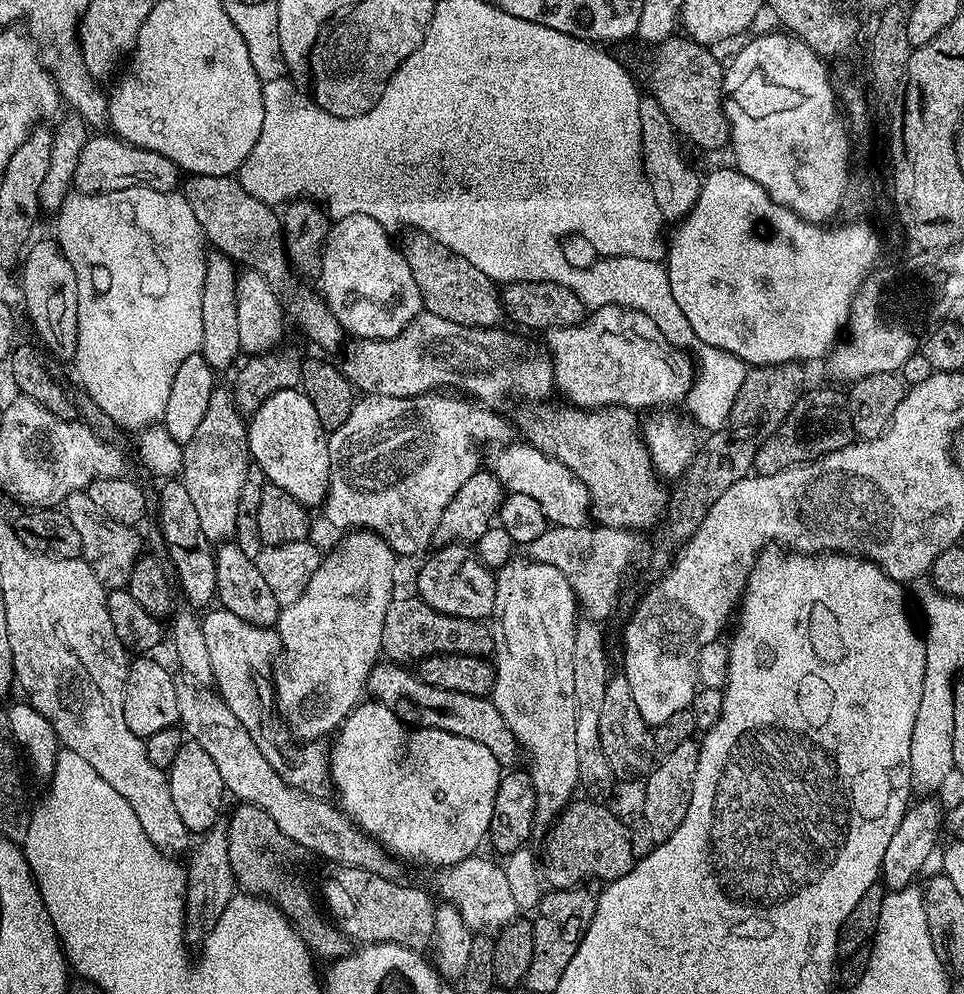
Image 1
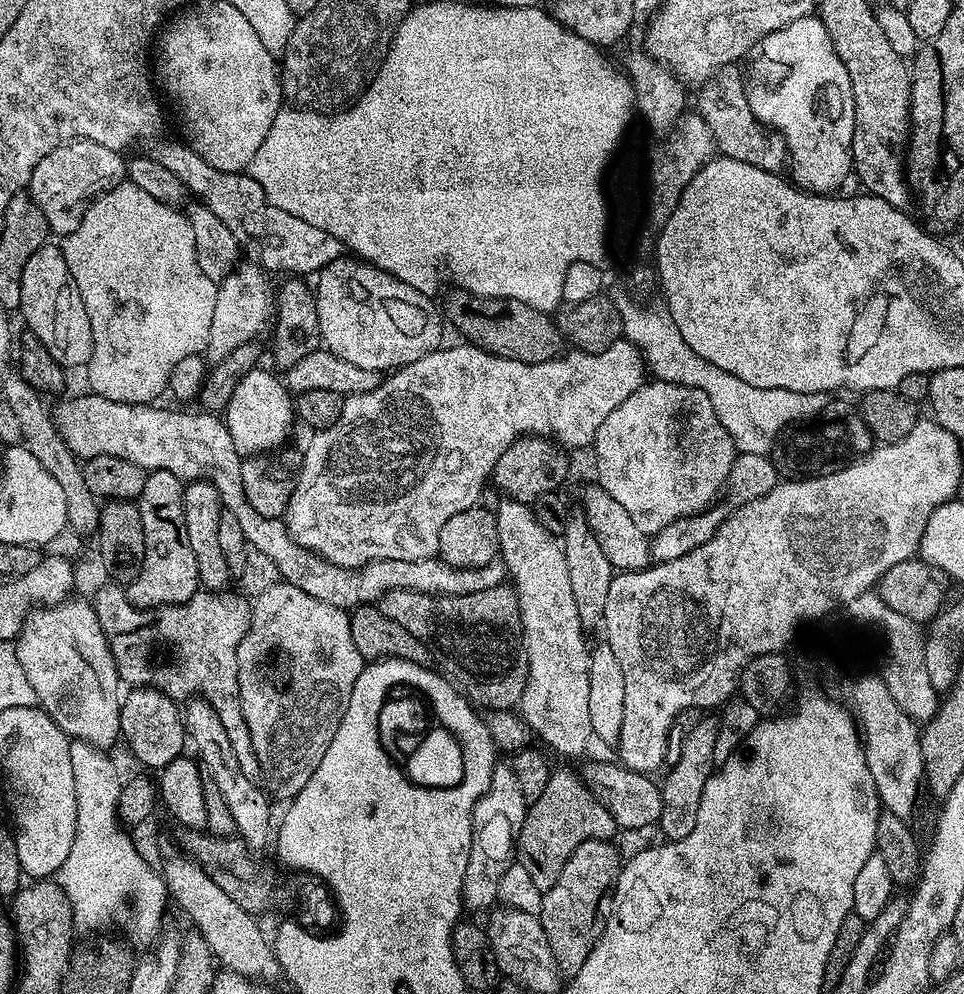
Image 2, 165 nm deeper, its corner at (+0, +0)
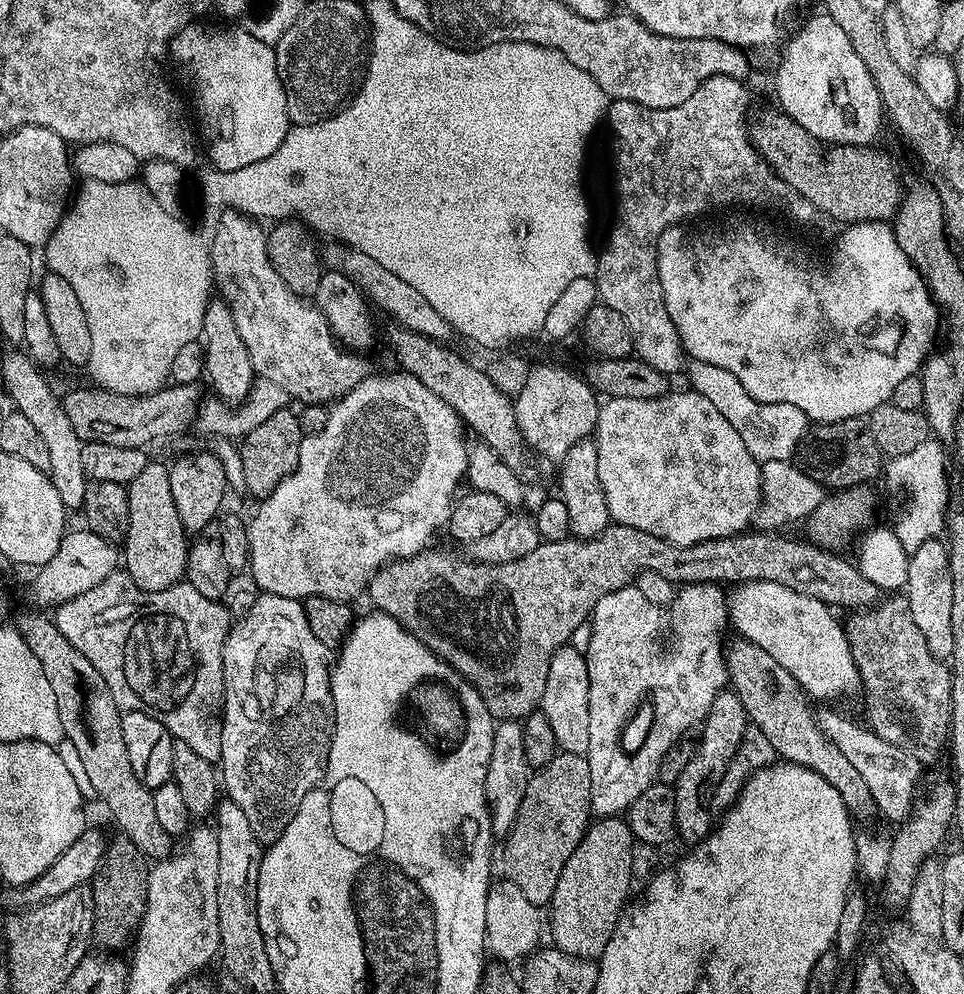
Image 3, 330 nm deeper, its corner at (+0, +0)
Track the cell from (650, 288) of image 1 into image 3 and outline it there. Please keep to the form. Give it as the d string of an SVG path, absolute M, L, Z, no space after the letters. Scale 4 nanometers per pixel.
M692 360L687 365L688 380L695 391L700 392L706 398L710 398L711 404L738 430L742 442L746 442L746 450L758 461L765 460L792 460L795 457L797 448L800 447L800 440L810 427L810 421L798 406L790 406L782 402L770 402L763 404L758 398L750 398L742 382L730 374L730 370L722 370L722 366L710 366L710 362Z

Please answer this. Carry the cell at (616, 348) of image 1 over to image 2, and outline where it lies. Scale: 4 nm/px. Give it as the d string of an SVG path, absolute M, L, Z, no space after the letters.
M623 338L616 340L614 346L606 346L606 350L601 352L568 350L553 360L533 364L495 356L469 342L463 342L452 349L439 347L404 368L397 368L391 374L385 375L374 390L347 397L342 406L342 418L338 418L334 426L311 433L312 441L309 442L308 449L302 452L294 494L290 494L290 502L282 519L298 546L302 546L307 552L316 553L329 564L337 564L339 568L362 568L375 560L421 560L436 556L440 551L438 534L442 526L446 526L446 522L449 518L454 518L454 514L462 514L462 510L475 508L481 503L480 495L484 492L484 483L489 483L498 458L506 454L506 450L514 441L522 436L546 436L565 450L584 448L587 444L589 447L596 439L598 426L606 422L610 410L614 410L614 406L622 406L622 402L626 402L626 398L630 398L630 394L634 394L634 390L641 388L645 382L644 356L640 349Z

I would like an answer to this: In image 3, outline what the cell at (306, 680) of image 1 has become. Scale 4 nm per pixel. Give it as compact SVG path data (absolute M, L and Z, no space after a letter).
M260 594L257 595L257 600L249 606L248 609L244 612L244 617L237 619L231 630L228 632L228 637L224 643L224 707L222 709L222 719L224 725L222 726L222 754L220 755L219 767L222 769L222 784L228 787L228 792L226 792L227 797L235 802L238 807L241 807L242 810L248 815L249 821L251 822L253 834L256 840L260 842L271 842L276 839L277 836L280 836L284 832L284 823L291 817L292 813L295 812L296 807L302 802L302 798L306 798L306 794L312 791L321 780L324 779L324 770L328 766L328 751L332 745L332 730L334 727L334 717L332 715L332 678L330 675L330 660L328 664L328 651L330 651L329 645L323 644L323 642L318 638L318 634L314 634L314 630L310 626L308 621L308 615L304 609L303 603L289 596L279 596L278 594Z

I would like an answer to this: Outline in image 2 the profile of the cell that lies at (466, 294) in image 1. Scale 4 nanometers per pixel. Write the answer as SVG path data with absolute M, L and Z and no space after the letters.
M451 289L442 312L462 334L465 341L476 348L486 350L498 357L521 360L522 362L546 362L561 355L562 337L557 324L549 313L539 312L526 302L508 299L492 299L489 296L476 296L464 289Z

